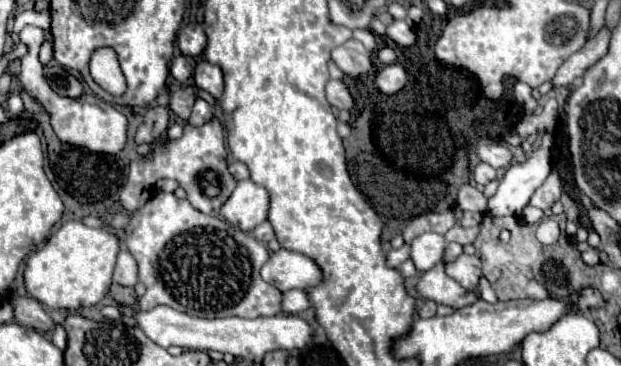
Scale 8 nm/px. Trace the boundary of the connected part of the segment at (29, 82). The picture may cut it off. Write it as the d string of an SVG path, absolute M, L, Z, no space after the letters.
M26 25L20 33L20 41L28 47L28 53L22 57L22 69L20 69L20 85L22 89L32 95L34 99L38 99L44 109L50 113L50 123L54 127L54 133L60 137L60 141L64 143L72 143L78 147L86 147L94 153L108 153L108 155L116 155L118 151L124 149L126 145L126 129L128 129L128 121L126 117L114 109L110 103L102 101L96 95L80 95L78 99L70 99L70 97L60 97L58 93L54 93L48 85L48 81L44 79L44 65L38 59L40 47L44 43L42 37L42 29L34 27L34 25Z

